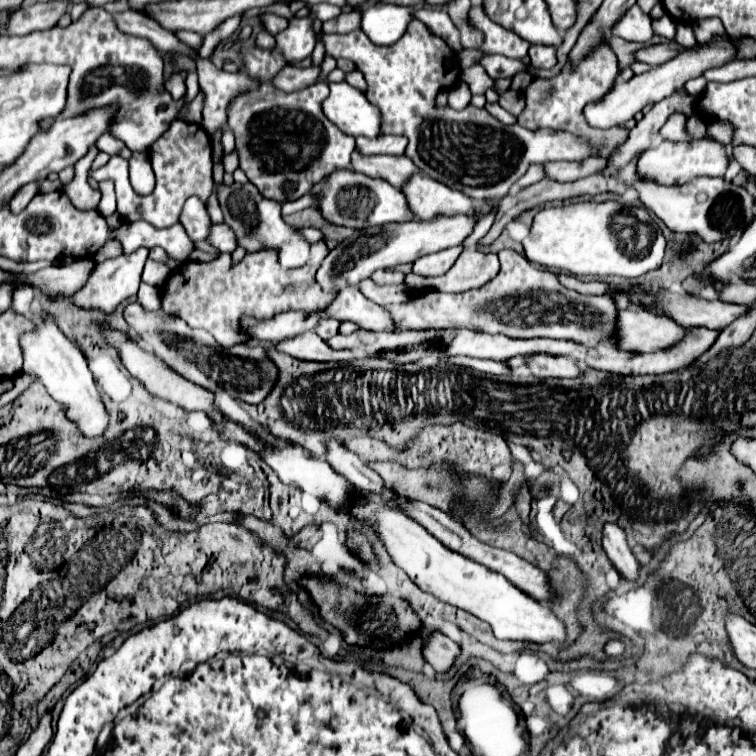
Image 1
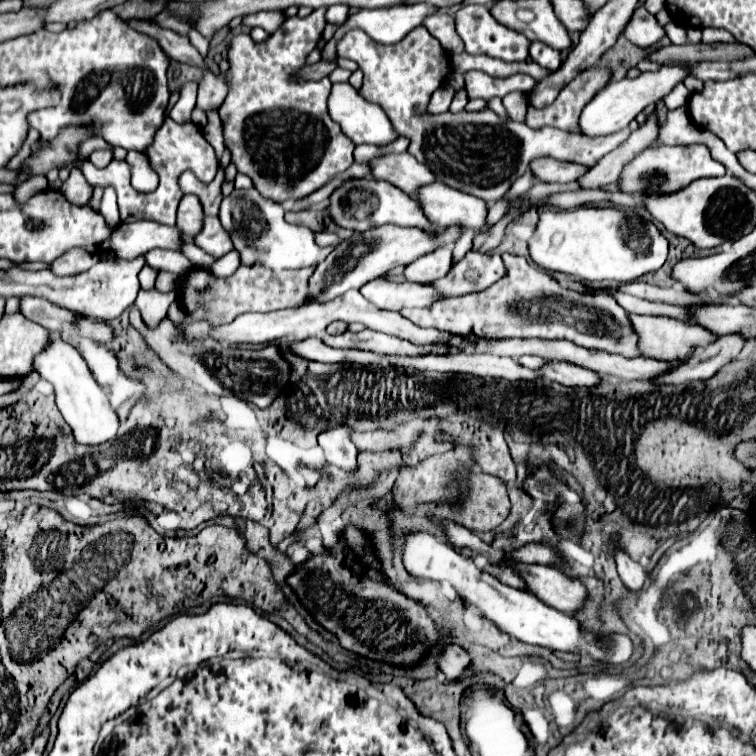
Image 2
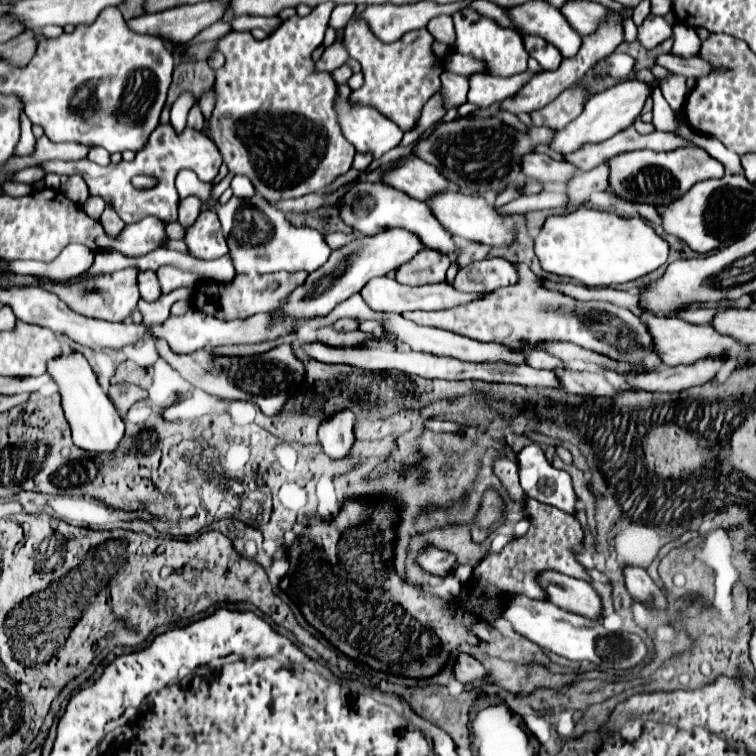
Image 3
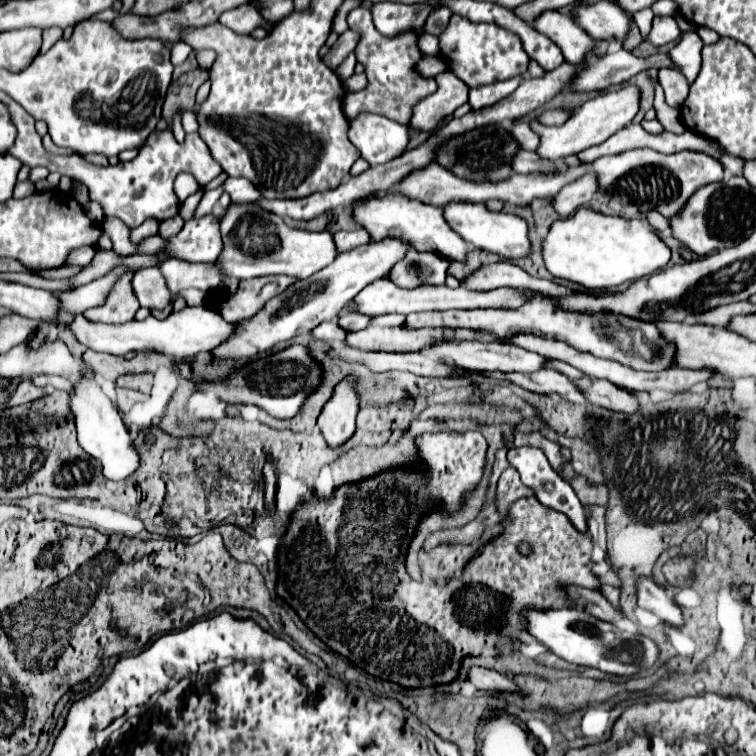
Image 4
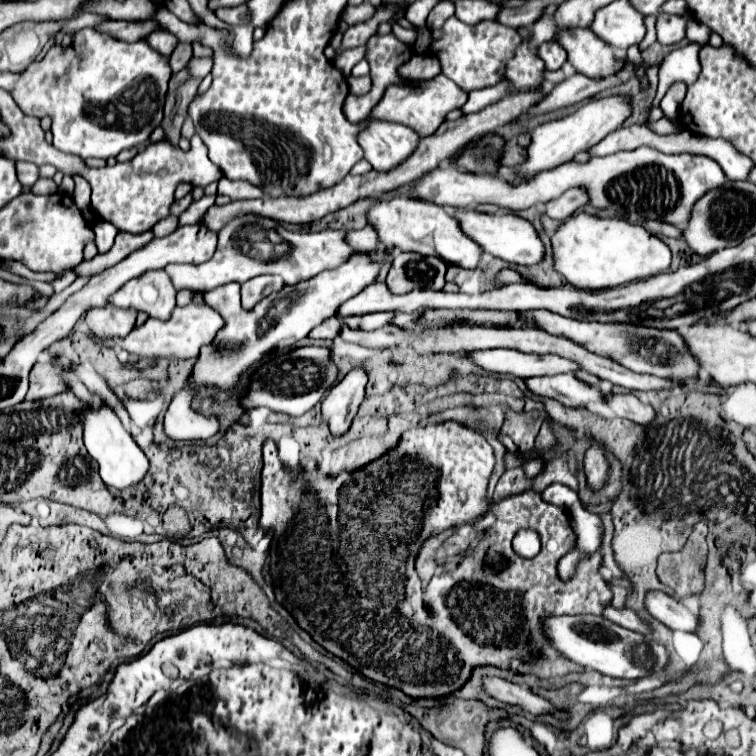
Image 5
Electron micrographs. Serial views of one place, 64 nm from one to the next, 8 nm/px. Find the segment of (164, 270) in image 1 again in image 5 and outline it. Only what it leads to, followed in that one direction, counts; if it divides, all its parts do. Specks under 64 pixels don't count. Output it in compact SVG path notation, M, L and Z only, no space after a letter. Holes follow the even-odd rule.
M152 270L136 280L128 280L128 284L114 292L108 302L122 308L136 308L138 312L144 310L158 320L168 320L176 306L176 290L164 270Z

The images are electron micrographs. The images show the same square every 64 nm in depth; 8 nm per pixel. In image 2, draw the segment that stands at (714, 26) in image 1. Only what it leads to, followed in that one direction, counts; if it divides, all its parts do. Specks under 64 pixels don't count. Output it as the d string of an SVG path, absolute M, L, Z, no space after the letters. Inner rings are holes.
M702 28L702 42L736 42L724 28Z

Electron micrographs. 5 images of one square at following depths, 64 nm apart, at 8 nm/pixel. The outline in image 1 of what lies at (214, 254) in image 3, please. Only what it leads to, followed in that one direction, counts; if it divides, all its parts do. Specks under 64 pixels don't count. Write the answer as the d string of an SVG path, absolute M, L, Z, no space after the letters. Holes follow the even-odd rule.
M214 224L208 242L216 246L220 252L234 252L238 246L236 234L232 232L232 228L228 228L228 224Z

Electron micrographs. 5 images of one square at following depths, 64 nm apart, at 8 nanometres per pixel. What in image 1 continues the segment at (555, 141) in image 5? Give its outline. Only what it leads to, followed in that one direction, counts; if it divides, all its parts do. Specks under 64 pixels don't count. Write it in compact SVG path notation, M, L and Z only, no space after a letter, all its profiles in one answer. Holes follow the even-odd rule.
M728 34L726 36L712 36L712 40L708 40L704 44L696 44L694 48L688 48L688 52L680 52L680 56L676 56L676 60L668 60L660 66L654 66L648 72L634 76L630 82L614 84L614 88L604 96L604 100L600 100L596 104L588 104L584 108L584 116L586 116L588 124L596 126L596 128L624 126L646 104L656 104L656 102L668 98L676 90L684 88L684 84L690 78L698 78L708 68L716 68L716 64L726 64L728 60L734 60L734 58L736 58L736 38L732 38Z

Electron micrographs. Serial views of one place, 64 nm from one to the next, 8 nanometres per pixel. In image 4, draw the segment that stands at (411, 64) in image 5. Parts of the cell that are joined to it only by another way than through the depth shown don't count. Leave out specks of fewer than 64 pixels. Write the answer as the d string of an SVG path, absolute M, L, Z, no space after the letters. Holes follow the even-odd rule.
M424 56L418 64L418 72L422 76L436 76L436 74L444 72L446 68L448 68L446 62L442 58L436 58L436 56Z

